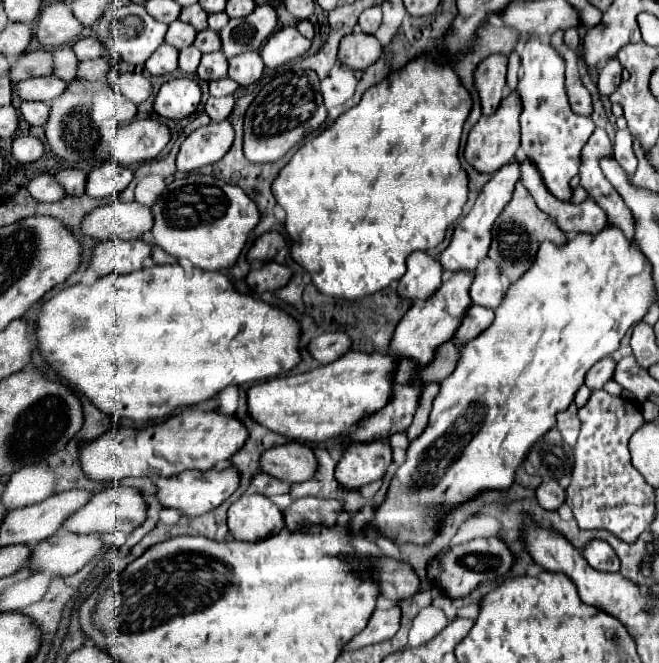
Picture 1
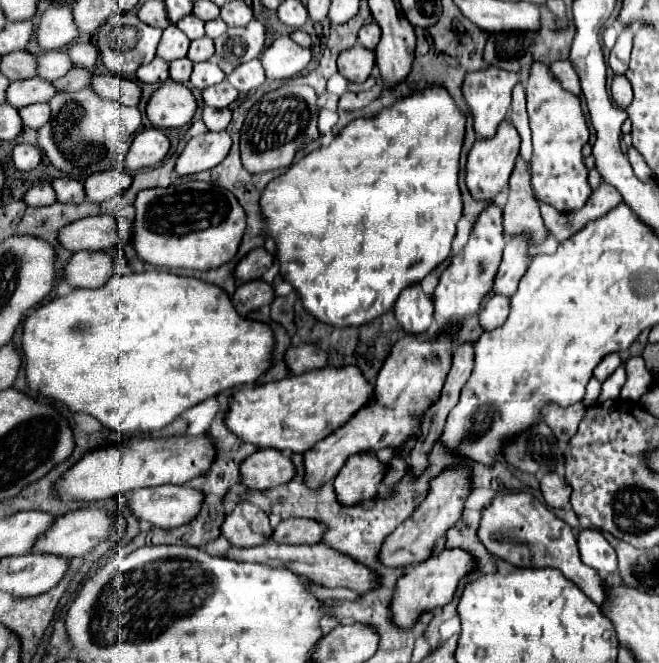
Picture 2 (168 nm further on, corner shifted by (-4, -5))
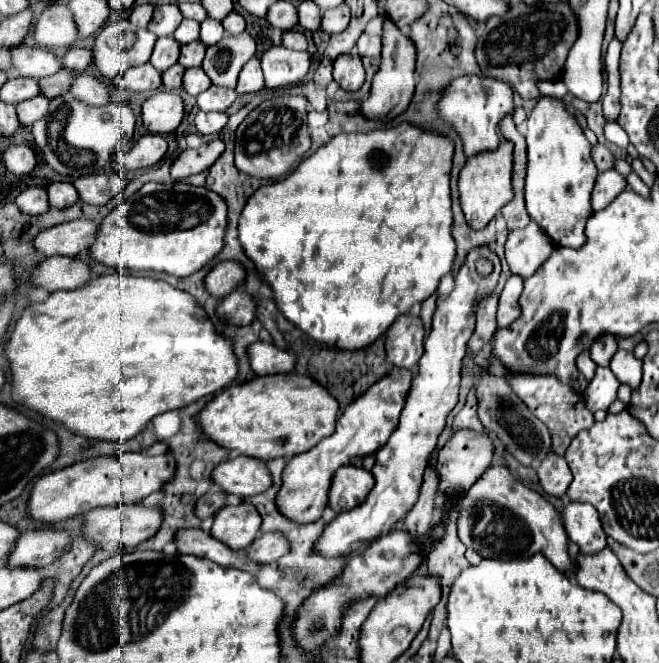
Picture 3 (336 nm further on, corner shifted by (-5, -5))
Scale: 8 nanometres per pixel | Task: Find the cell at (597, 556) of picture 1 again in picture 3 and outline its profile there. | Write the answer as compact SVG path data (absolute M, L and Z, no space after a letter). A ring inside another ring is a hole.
M570 502L564 506L562 516L570 542L574 542L582 554L598 554L608 546L600 516L592 504Z

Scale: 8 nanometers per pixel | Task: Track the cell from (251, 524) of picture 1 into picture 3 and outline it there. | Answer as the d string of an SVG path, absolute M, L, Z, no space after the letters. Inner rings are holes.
M242 502L238 506L224 506L216 512L210 534L232 550L244 550L254 542L260 532L260 524L262 518L258 510L248 502Z

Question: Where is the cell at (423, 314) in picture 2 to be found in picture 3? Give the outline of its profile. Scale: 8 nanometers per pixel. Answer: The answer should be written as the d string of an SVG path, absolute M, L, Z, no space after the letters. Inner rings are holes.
M406 312L386 332L388 362L398 368L414 368L424 354L424 324L422 318Z

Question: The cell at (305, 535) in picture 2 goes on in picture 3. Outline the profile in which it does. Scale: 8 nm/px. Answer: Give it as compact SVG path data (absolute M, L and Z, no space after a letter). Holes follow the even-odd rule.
M268 532L268 534L262 534L258 540L268 540L268 542L256 542L246 548L250 560L258 562L258 564L274 564L278 562L284 554L290 552L290 542L286 540L284 534L280 532Z

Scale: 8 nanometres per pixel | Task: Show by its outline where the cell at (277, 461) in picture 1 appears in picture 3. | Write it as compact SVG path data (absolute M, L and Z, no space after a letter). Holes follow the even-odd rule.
M240 454L214 470L214 482L226 494L242 494L248 498L266 492L272 486L272 474L266 462Z

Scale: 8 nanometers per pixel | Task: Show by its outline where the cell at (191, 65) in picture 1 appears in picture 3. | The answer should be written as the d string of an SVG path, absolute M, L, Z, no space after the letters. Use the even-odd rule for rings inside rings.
M174 64L174 66L170 66L168 70L164 70L164 72L162 72L162 82L164 82L164 86L170 88L170 90L182 88L182 76L184 76L184 72L186 72L186 68L184 68L182 64Z

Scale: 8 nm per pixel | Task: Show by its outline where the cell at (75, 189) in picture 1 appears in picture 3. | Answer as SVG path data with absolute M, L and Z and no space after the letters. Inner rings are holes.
M70 182L50 184L48 186L48 198L50 198L50 206L54 206L54 208L66 208L66 206L72 206L74 202L80 200L78 190Z

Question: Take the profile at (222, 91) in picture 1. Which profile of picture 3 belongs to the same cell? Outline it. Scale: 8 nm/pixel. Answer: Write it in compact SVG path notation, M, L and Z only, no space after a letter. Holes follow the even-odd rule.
M210 86L196 100L198 100L200 110L204 112L226 112L236 100L236 90L222 88L222 86Z

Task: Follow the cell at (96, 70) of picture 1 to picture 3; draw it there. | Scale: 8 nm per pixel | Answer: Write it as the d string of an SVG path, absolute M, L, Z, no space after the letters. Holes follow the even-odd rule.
M58 70L54 76L46 76L40 80L40 90L46 98L56 98L56 96L62 96L70 90L72 86L72 80L74 80L74 72L72 70Z

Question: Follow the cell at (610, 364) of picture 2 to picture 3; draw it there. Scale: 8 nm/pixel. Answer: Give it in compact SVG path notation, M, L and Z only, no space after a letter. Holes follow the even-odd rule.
M604 338L602 342L594 344L594 350L590 350L590 358L596 362L596 366L606 366L608 368L616 350L618 350L616 338Z

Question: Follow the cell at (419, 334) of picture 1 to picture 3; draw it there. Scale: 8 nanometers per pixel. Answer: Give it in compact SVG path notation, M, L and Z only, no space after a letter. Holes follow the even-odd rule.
M392 368L382 380L378 380L374 386L370 386L364 394L360 394L352 404L346 406L344 414L340 416L336 424L336 432L306 454L294 456L282 476L282 490L278 492L278 508L282 514L296 522L314 522L322 518L322 512L328 504L328 492L332 484L332 474L344 466L352 464L352 458L362 458L368 454L374 454L378 448L382 448L388 440L388 436L398 426L400 412L404 408L412 372L404 368Z

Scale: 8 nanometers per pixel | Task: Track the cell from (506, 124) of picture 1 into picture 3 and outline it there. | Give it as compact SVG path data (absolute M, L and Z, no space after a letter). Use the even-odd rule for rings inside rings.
M504 138L496 150L482 152L474 158L468 158L466 166L460 172L460 182L458 182L460 202L462 202L462 210L466 214L466 220L474 230L484 228L512 196L512 184L510 184L512 152L514 152L514 144Z

